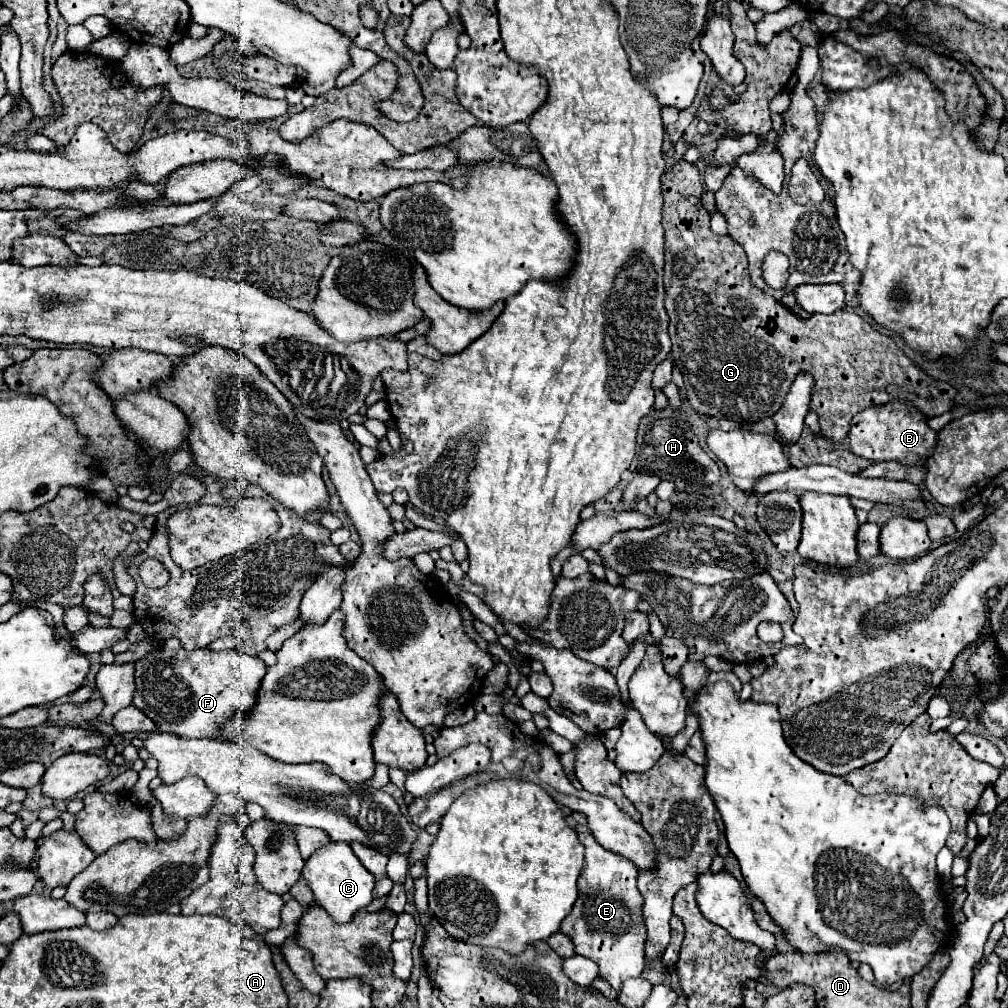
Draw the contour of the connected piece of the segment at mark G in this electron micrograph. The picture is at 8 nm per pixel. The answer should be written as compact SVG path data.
M681 161L673 165L671 171L663 173L661 177L661 189L663 189L663 197L665 197L665 203L663 203L663 229L665 229L665 289L667 289L667 295L665 295L665 309L669 313L669 337L671 337L671 343L673 343L673 359L675 363L679 365L681 373L683 373L683 381L685 381L685 391L687 391L687 399L691 403L691 407L707 417L727 417L727 419L733 419L737 423L743 423L743 425L749 425L749 423L757 423L761 421L763 417L771 417L773 413L779 411L795 375L799 371L807 371L813 375L815 379L815 391L813 391L813 401L811 401L811 409L815 409L819 413L819 419L821 419L821 435L831 441L831 443L845 443L845 437L849 435L849 427L851 427L851 419L863 411L865 407L871 407L871 405L883 405L887 401L895 401L895 399L909 399L915 407L919 407L919 411L923 411L925 415L929 417L937 417L937 415L943 415L947 413L951 407L953 407L953 399L957 395L957 389L945 381L937 381L933 379L931 375L927 375L921 367L917 367L899 347L897 343L893 341L893 337L889 335L883 335L879 331L875 331L863 317L859 317L857 313L851 313L851 311L845 311L845 309L839 309L831 315L821 315L821 313L815 313L811 315L809 319L801 319L797 317L791 309L787 309L785 305L781 305L777 299L765 295L761 289L753 287L751 281L749 281L749 271L747 271L747 263L745 263L745 249L739 245L739 243L733 243L733 239L729 239L729 235L715 235L709 227L709 213L705 211L705 207L701 205L701 195L703 195L703 183L701 183L701 175L699 175L699 169L697 165L693 163L687 163L687 161Z

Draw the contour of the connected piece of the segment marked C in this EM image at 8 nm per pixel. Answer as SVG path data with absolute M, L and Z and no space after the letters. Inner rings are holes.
M329 843L321 849L317 849L307 861L301 871L301 875L307 879L315 901L325 907L325 911L337 921L337 923L347 923L351 917L367 907L373 901L373 887L375 879L361 867L361 861L353 855L349 843Z

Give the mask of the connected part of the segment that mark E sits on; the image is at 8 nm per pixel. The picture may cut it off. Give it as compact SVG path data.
M571 825L585 845L585 867L577 881L579 899L573 911L565 917L561 931L575 943L577 955L585 955L599 963L599 977L607 979L615 991L621 991L623 981L639 977L645 969L645 923L641 917L643 899L637 889L637 867L623 855L605 851L587 825Z

